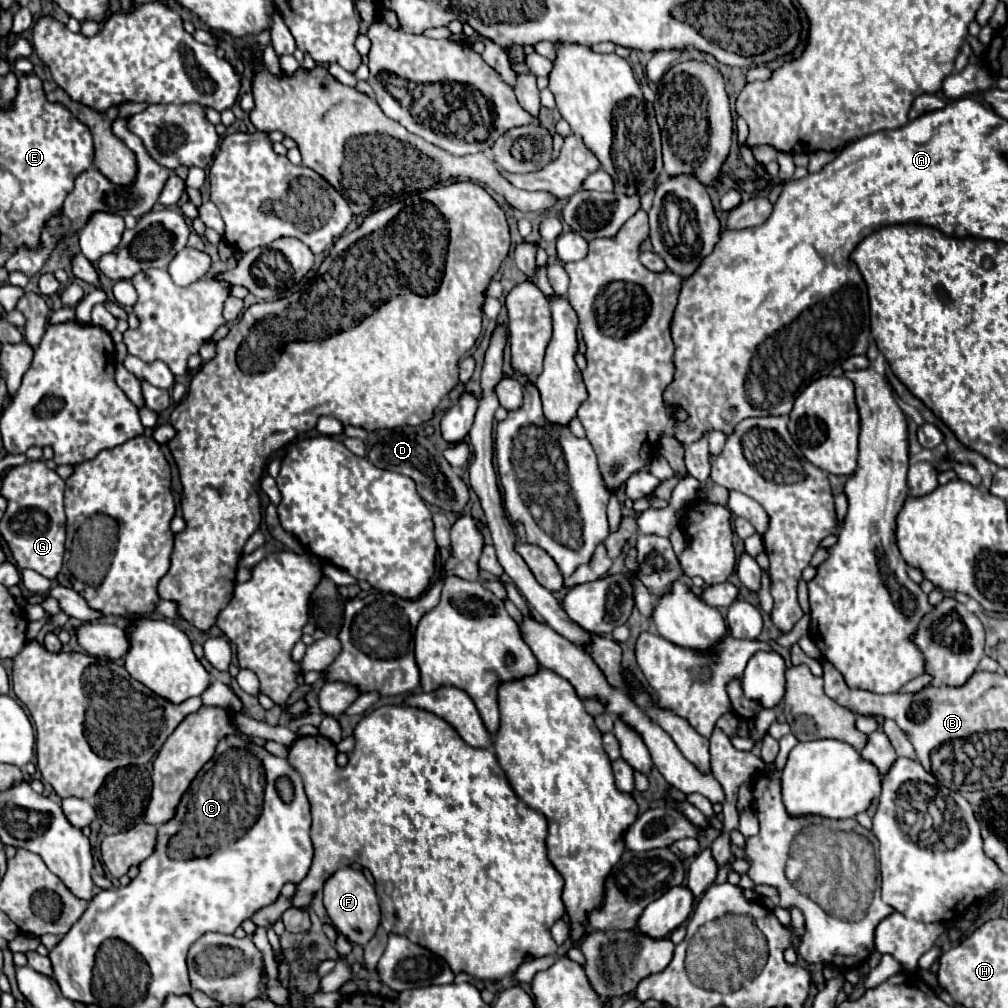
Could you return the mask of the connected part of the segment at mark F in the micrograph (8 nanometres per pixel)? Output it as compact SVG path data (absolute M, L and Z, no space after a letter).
M339 868L325 882L323 904L325 904L325 910L327 910L333 926L337 928L337 932L341 932L349 942L365 946L373 938L373 934L379 926L379 902L375 896L375 888L367 882L363 872L357 872L353 868Z

